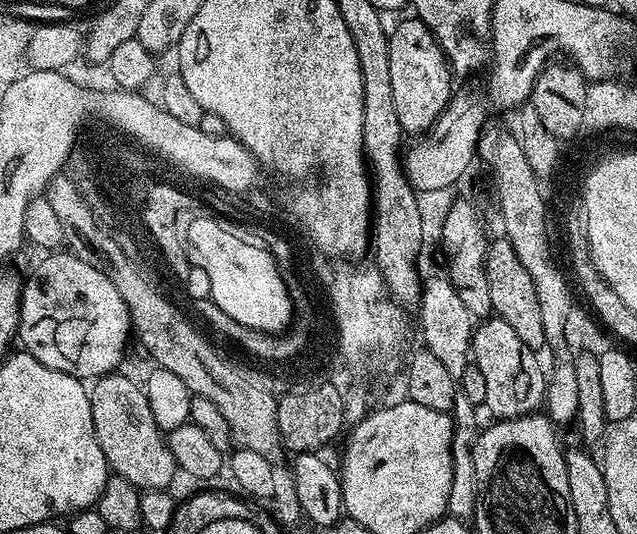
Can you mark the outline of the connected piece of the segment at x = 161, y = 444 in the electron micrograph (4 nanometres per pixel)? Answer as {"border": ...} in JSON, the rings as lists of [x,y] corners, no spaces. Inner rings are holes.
{"border":[[[111,374],[97,377],[89,385],[92,406],[92,426],[100,450],[104,450],[106,467],[113,475],[128,478],[132,486],[146,492],[161,492],[169,489],[174,475],[180,469],[172,458],[172,450],[166,445],[166,436],[156,426],[152,409],[148,407],[145,387],[126,376]]]}

